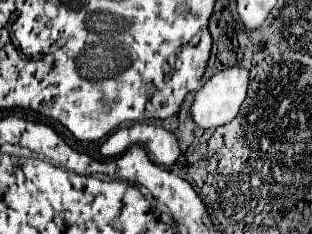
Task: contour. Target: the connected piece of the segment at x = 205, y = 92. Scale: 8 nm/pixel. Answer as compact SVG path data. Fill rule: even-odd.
M231 66L213 74L193 98L193 122L199 128L217 128L231 122L245 100L247 84L249 70L243 66Z

